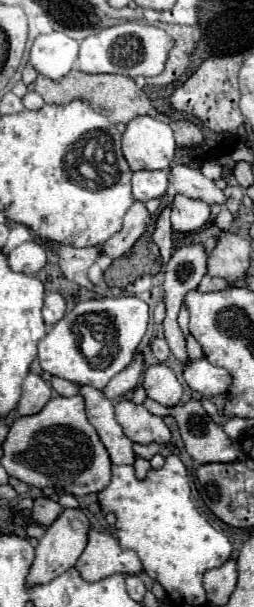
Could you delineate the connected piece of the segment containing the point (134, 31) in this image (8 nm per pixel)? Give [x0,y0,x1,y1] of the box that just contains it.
[78,22,174,78]

